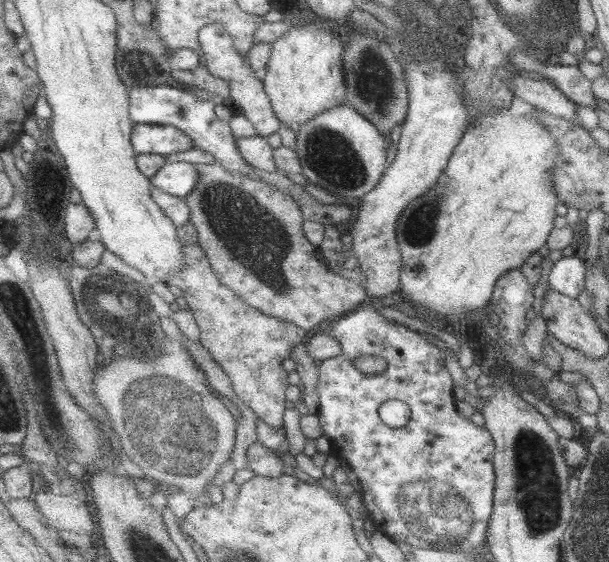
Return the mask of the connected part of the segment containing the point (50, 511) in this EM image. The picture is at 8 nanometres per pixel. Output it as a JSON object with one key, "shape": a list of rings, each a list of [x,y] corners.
{"shape":[[[48,487],[46,492],[35,495],[37,505],[50,520],[52,526],[60,530],[88,532],[94,530],[94,516],[90,503],[82,500],[77,494],[62,495]]]}

